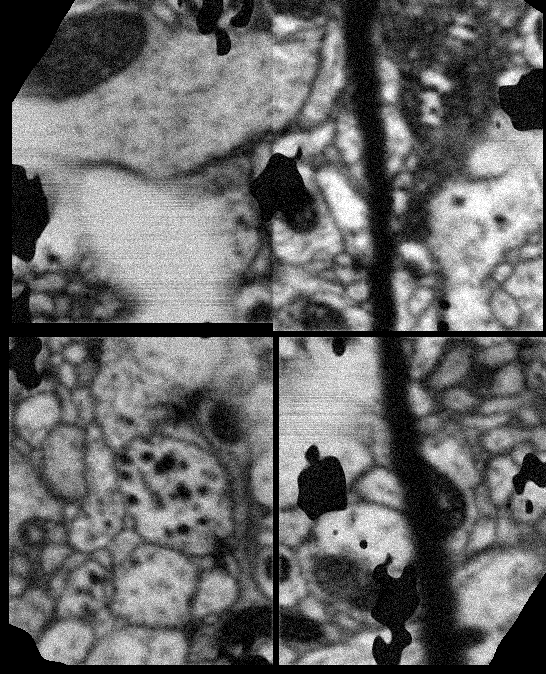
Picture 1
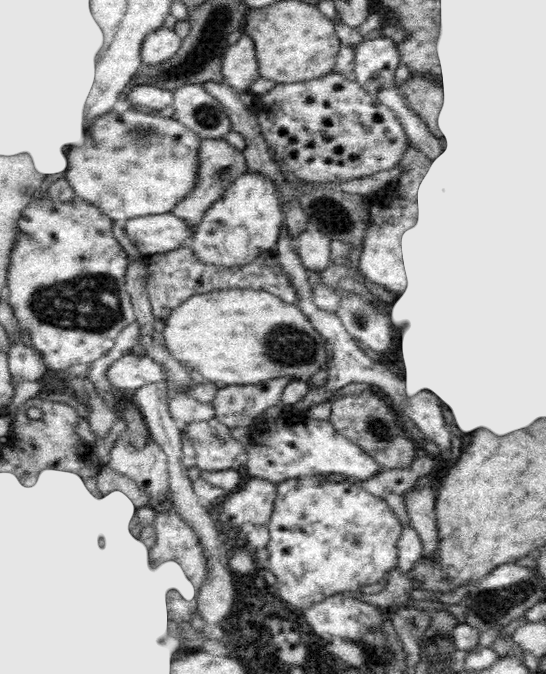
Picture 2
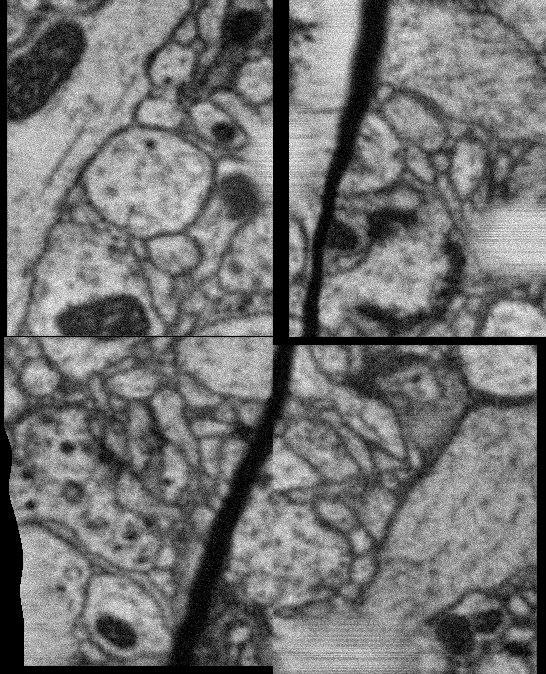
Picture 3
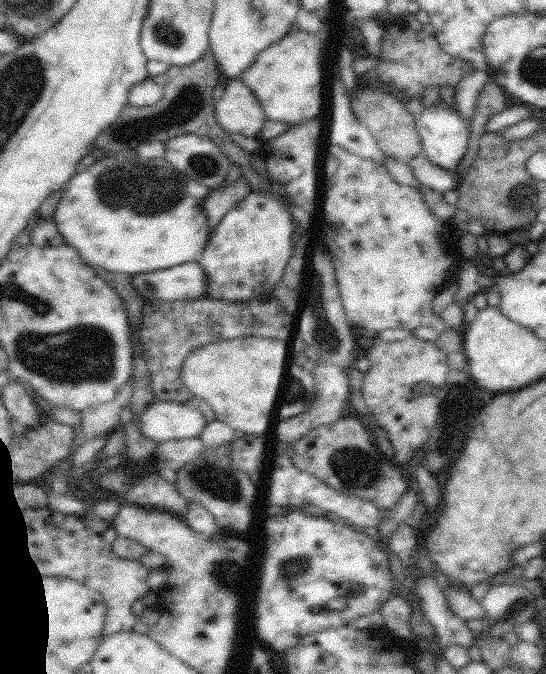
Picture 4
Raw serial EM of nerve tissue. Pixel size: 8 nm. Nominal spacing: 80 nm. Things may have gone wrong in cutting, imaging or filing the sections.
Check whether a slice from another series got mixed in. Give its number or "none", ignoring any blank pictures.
none

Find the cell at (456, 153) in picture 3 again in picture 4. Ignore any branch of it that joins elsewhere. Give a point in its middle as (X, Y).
(446, 134)

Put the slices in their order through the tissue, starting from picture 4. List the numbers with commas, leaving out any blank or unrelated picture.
4, 1, 2, 3

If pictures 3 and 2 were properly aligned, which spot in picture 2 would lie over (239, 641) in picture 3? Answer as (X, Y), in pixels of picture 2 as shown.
(276, 640)

